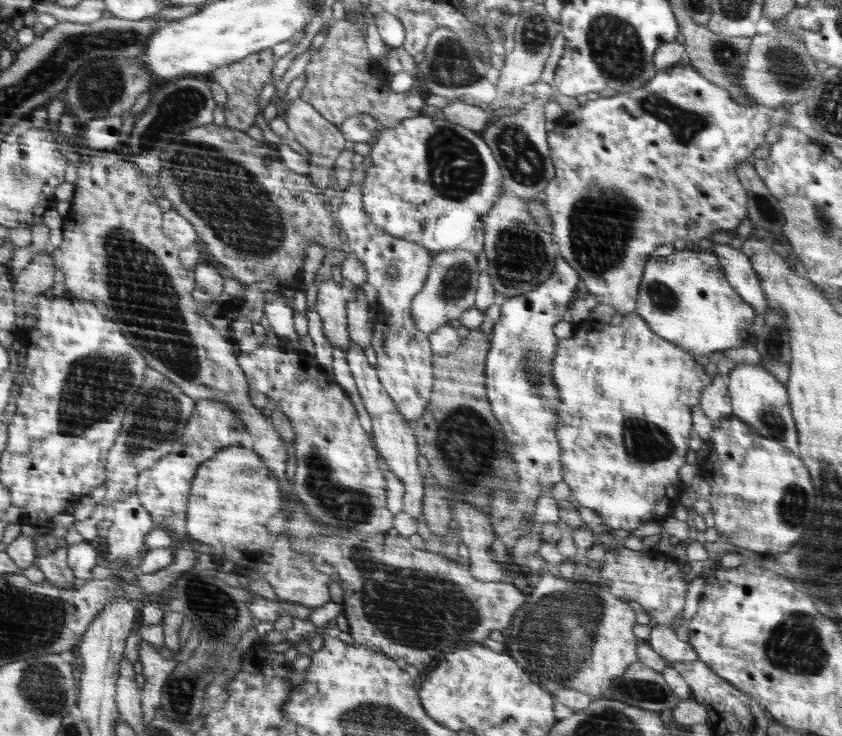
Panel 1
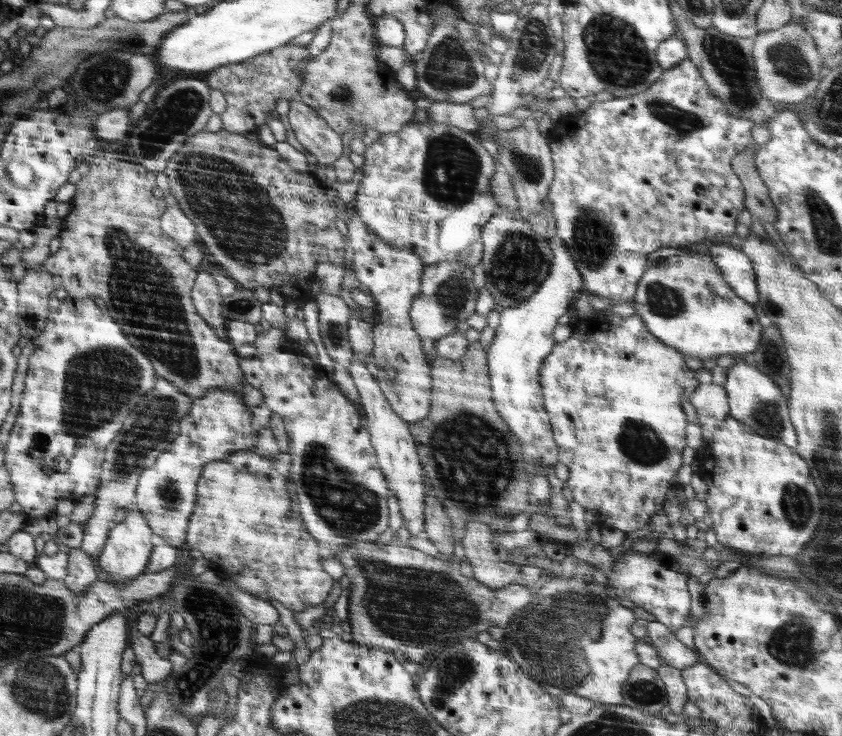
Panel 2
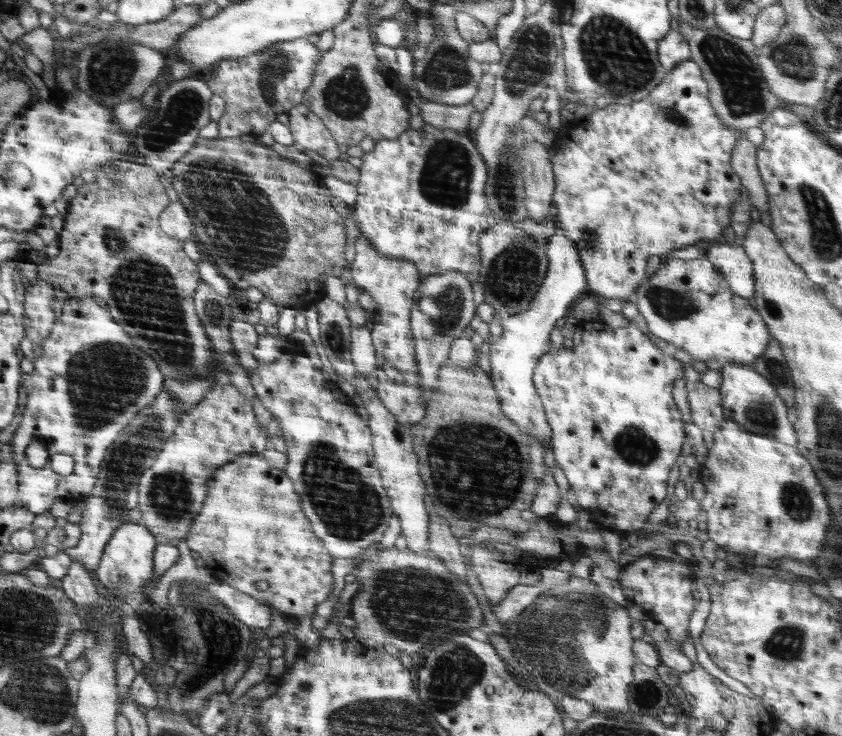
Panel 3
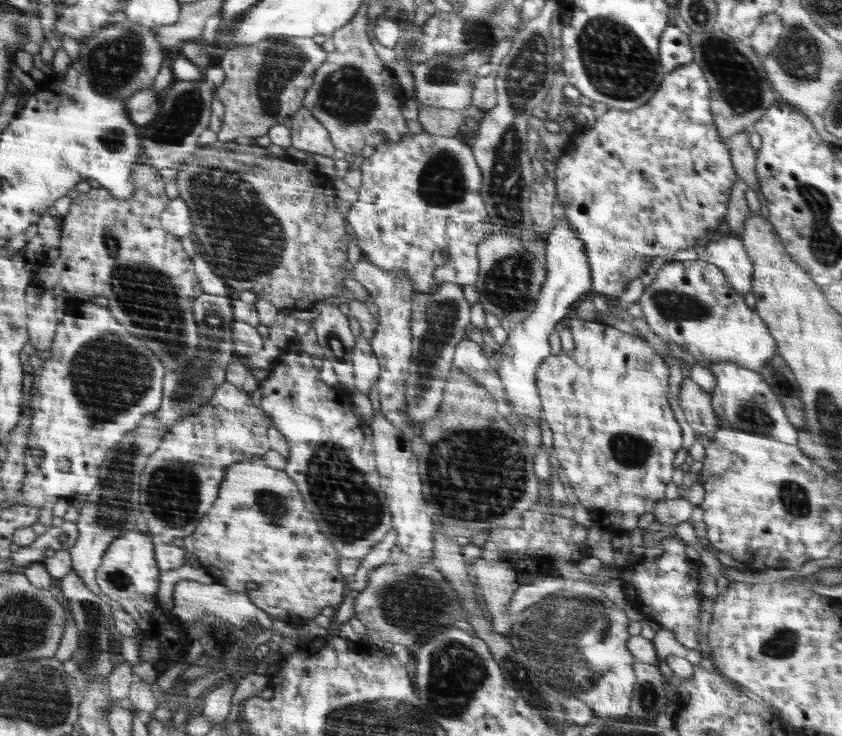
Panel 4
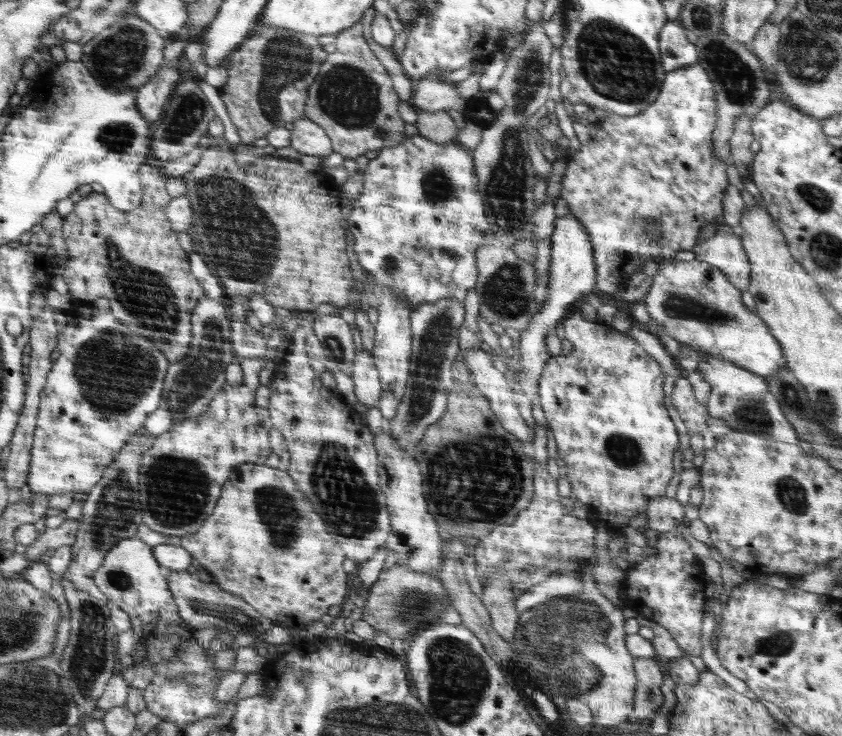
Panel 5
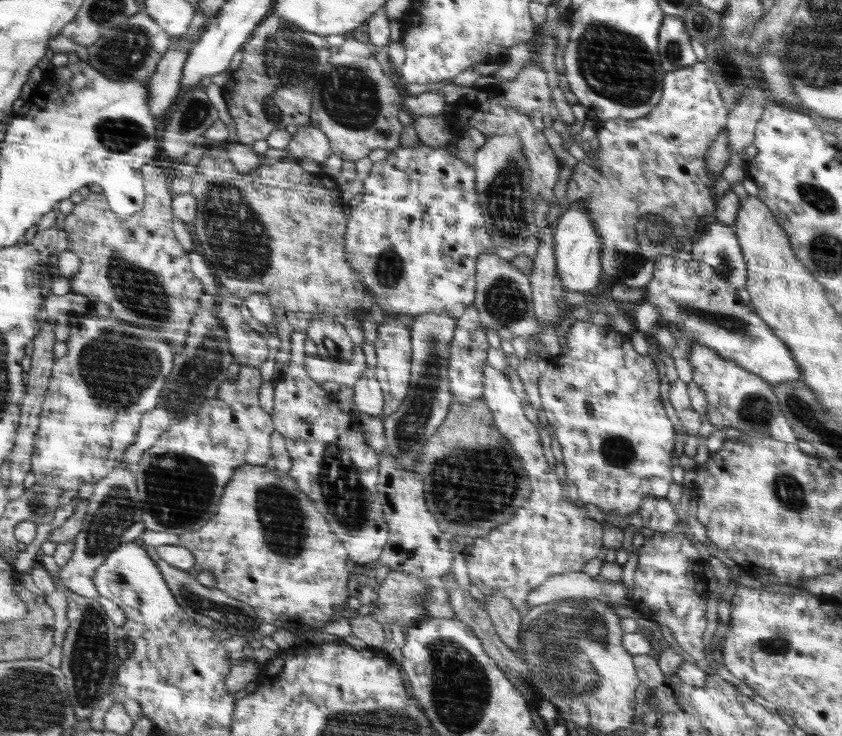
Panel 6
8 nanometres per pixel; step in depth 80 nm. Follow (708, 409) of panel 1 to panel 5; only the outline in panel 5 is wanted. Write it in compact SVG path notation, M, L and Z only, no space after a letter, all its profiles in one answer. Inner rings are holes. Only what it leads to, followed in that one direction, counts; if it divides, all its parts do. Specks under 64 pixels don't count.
M686 376L675 380L671 400L688 429L690 446L695 456L703 453L705 451L703 431L708 430L706 422L708 412L707 408L696 400L692 385Z

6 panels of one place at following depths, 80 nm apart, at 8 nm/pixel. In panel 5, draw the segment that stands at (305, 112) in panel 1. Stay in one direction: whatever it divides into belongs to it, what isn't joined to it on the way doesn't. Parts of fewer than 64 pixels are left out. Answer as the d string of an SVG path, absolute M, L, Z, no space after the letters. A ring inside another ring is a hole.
M304 116L292 122L294 129L291 131L290 146L310 156L325 158L333 152L332 139L328 132L319 123Z

